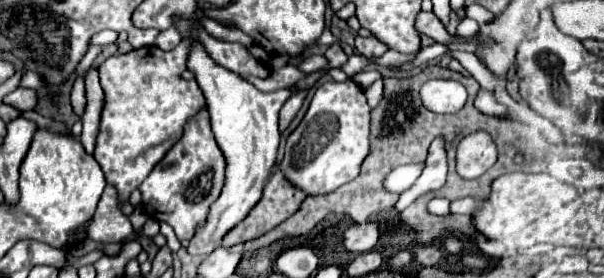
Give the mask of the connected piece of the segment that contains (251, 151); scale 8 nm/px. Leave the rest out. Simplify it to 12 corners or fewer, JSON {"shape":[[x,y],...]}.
{"shape":[[189,40],[227,160],[189,254],[209,254],[261,198],[285,88],[269,94]]}

